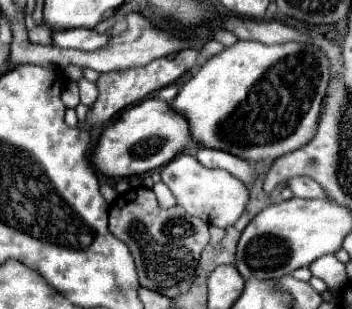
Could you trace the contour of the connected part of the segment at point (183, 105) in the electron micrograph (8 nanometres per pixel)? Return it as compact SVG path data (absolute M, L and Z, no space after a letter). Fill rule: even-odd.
M236 41L222 53L210 57L196 75L182 85L172 107L188 117L192 137L210 149L234 153L248 161L276 159L284 153L300 149L316 135L320 103L330 81L328 55L316 45L290 41L280 45L264 45L258 41Z

